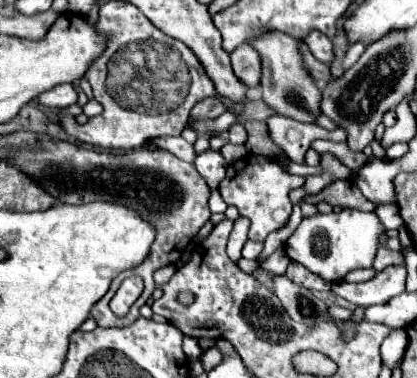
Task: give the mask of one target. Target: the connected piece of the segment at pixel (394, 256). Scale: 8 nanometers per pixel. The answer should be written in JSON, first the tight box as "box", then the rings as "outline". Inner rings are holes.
{"box":[373,235,401,269],"outline":[[[381,235],[381,239],[379,239],[379,253],[377,253],[375,263],[373,263],[375,269],[377,269],[377,265],[393,265],[393,263],[401,263],[401,253],[399,253],[399,251],[387,251],[387,249],[383,247],[385,239],[387,239],[387,235]]]}

